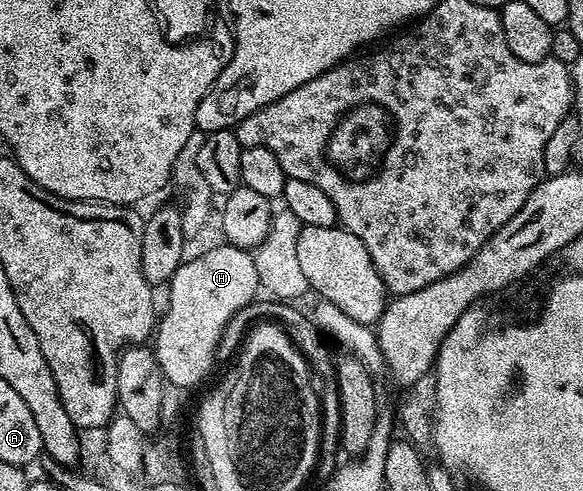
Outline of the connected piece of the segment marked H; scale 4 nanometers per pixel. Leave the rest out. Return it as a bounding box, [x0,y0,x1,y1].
[153,246,260,389]

